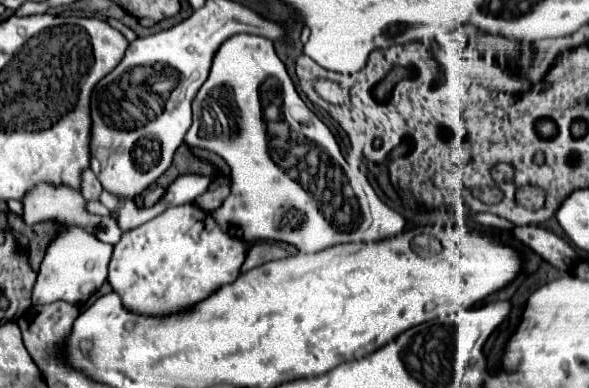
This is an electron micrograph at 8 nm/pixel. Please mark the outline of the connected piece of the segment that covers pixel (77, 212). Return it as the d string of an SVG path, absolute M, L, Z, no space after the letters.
M37 184L37 188L31 188L31 192L27 192L27 196L23 196L23 220L25 224L33 226L45 220L53 220L59 226L79 226L79 228L87 228L87 232L95 232L95 236L99 236L99 240L109 242L109 244L117 244L121 238L121 230L117 226L117 222L107 216L97 216L91 214L87 210L87 200L83 198L83 194L75 188L67 188L67 186L53 186L53 184Z

